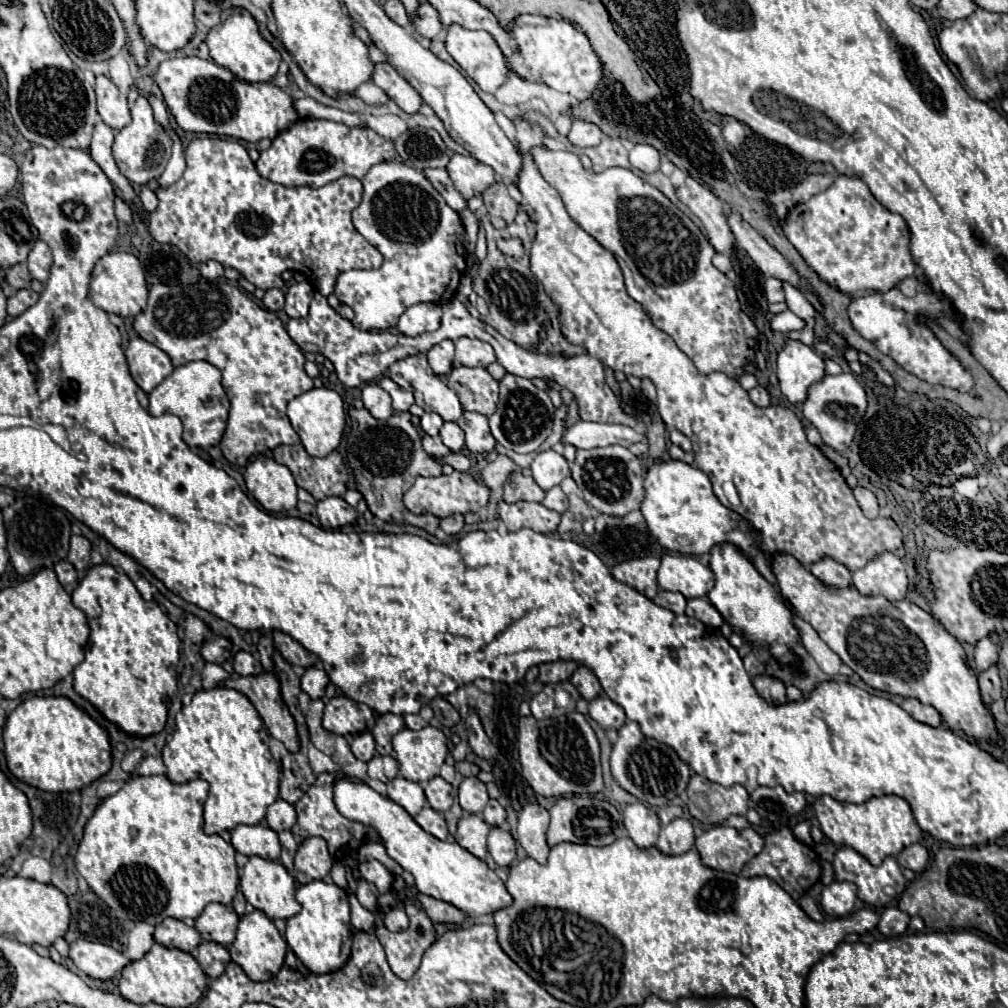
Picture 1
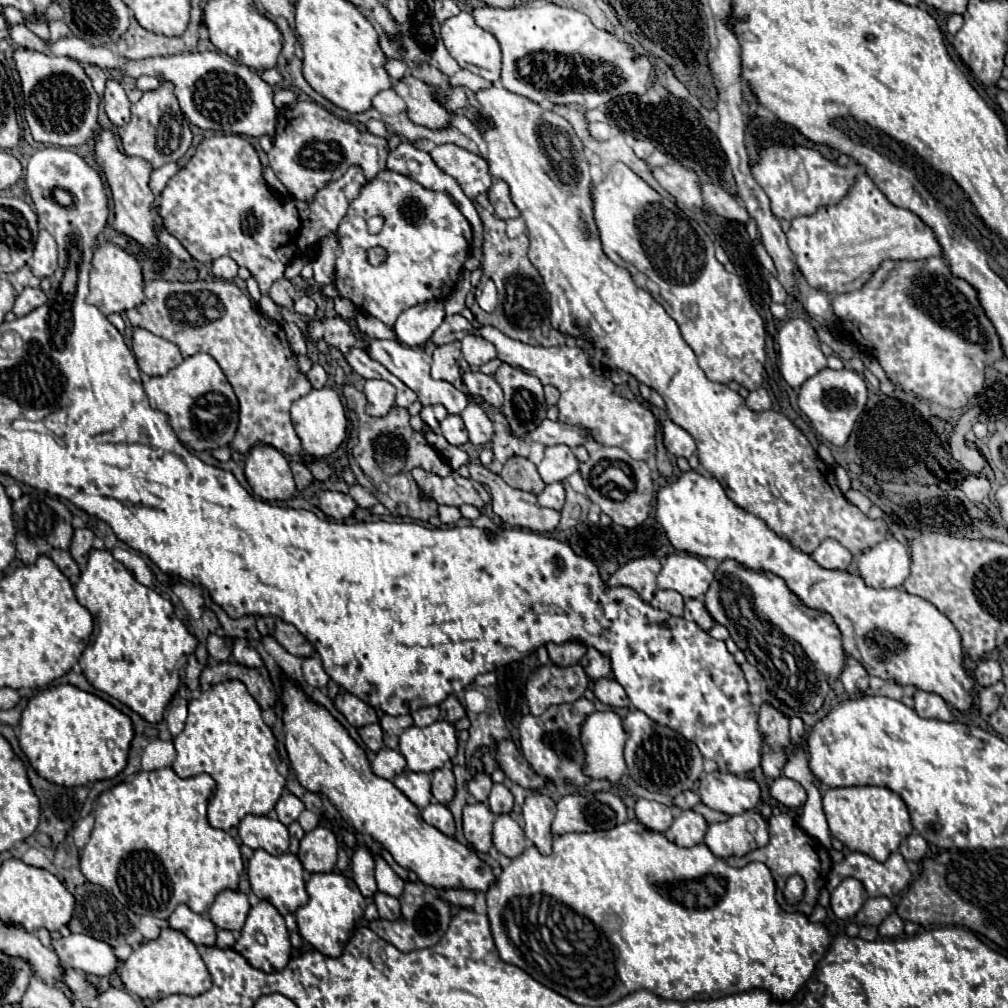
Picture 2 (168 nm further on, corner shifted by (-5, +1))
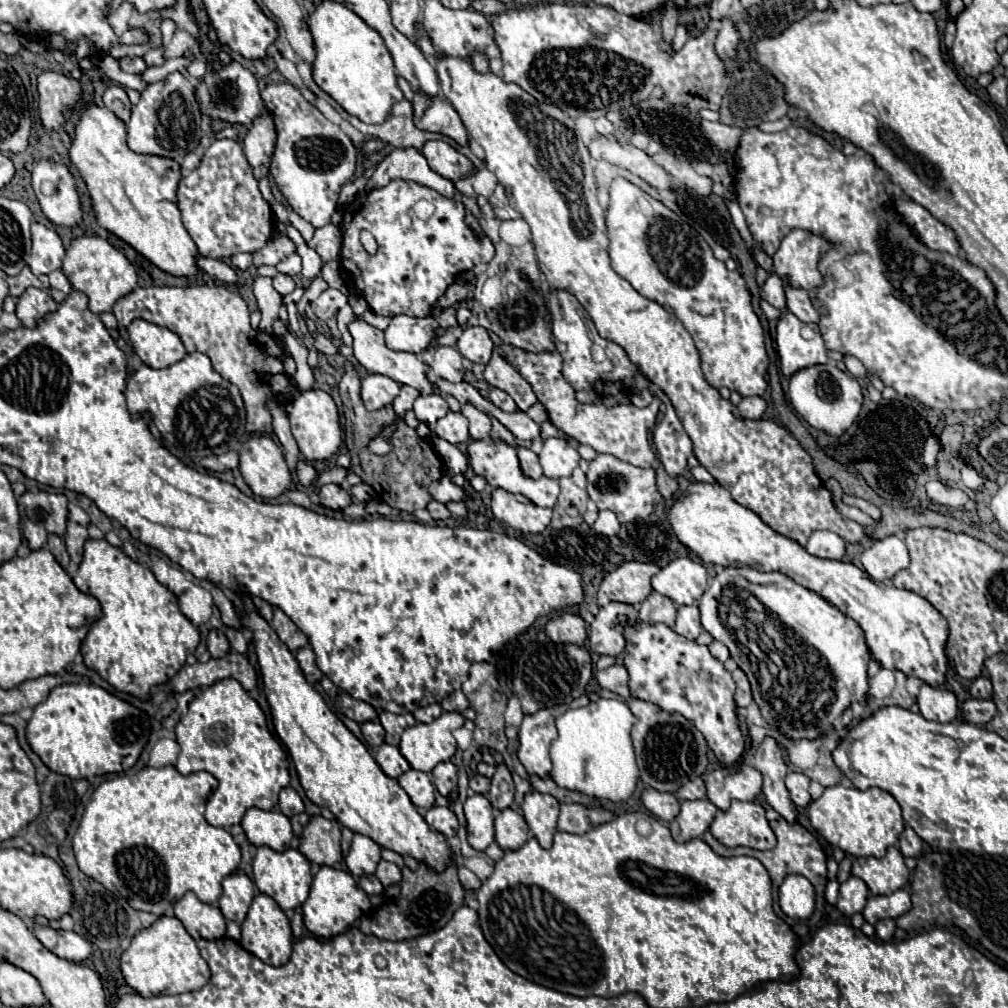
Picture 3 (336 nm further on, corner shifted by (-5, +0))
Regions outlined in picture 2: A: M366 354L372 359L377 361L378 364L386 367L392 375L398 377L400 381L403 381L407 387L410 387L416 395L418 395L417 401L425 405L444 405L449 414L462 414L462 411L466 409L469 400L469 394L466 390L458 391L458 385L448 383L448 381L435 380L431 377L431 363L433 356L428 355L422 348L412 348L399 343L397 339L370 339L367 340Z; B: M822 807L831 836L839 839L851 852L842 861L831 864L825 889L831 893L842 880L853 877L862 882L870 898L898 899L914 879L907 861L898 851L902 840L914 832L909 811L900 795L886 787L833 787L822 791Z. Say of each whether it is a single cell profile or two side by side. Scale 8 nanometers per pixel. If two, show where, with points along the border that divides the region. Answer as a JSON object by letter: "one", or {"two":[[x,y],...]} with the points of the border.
{"A":"one","B":{"two":[[897,851],[894,850],[883,862],[863,852],[851,852]]}}

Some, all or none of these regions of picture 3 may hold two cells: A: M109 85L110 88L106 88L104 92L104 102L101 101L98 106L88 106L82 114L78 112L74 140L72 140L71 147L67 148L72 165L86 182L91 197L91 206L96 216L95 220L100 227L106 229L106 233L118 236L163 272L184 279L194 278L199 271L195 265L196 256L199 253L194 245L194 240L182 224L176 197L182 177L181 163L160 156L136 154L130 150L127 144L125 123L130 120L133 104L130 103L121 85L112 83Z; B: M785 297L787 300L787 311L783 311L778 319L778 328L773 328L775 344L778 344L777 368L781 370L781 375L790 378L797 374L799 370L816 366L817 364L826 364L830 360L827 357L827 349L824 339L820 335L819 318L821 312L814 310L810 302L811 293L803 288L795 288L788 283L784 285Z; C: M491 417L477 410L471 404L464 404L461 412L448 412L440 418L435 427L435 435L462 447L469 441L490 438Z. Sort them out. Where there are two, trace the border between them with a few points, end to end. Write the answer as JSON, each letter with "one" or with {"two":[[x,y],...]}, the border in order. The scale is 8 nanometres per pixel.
{"A":{"two":[[101,103],[113,113],[125,122]]},"B":{"two":[[787,311],[791,311],[803,321],[818,323]]},"C":{"two":[[461,412],[468,423],[468,432],[471,440]]}}

